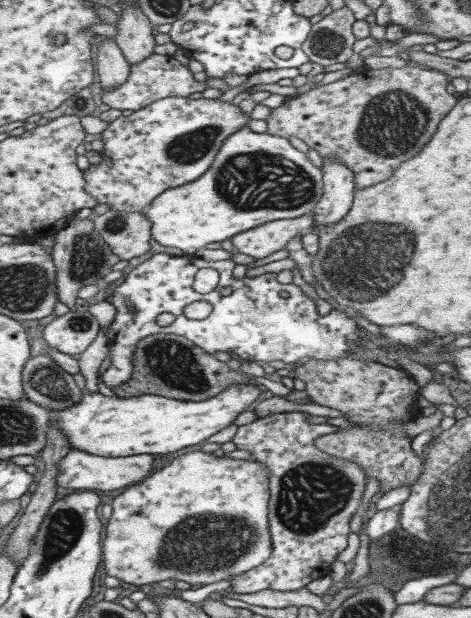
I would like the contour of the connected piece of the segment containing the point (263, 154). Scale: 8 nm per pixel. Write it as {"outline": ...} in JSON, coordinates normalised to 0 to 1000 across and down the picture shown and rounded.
{"outline":[[[527,202],[488,217],[459,248],[446,273],[412,294],[361,304],[333,317],[306,340],[321,359],[321,385],[335,395],[382,401],[410,413],[437,395],[471,392],[563,359],[633,353],[658,343],[686,316],[686,278],[633,244],[609,223],[537,214]]]}

